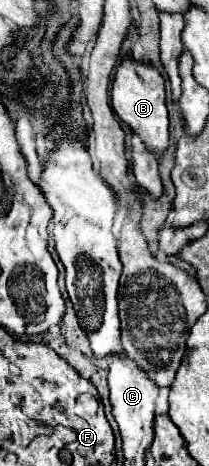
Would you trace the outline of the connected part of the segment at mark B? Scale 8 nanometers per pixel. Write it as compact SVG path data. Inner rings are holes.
M121 63L115 71L111 89L111 105L121 121L125 121L145 143L149 153L163 155L169 147L169 111L165 105L165 85L159 71L151 65Z

